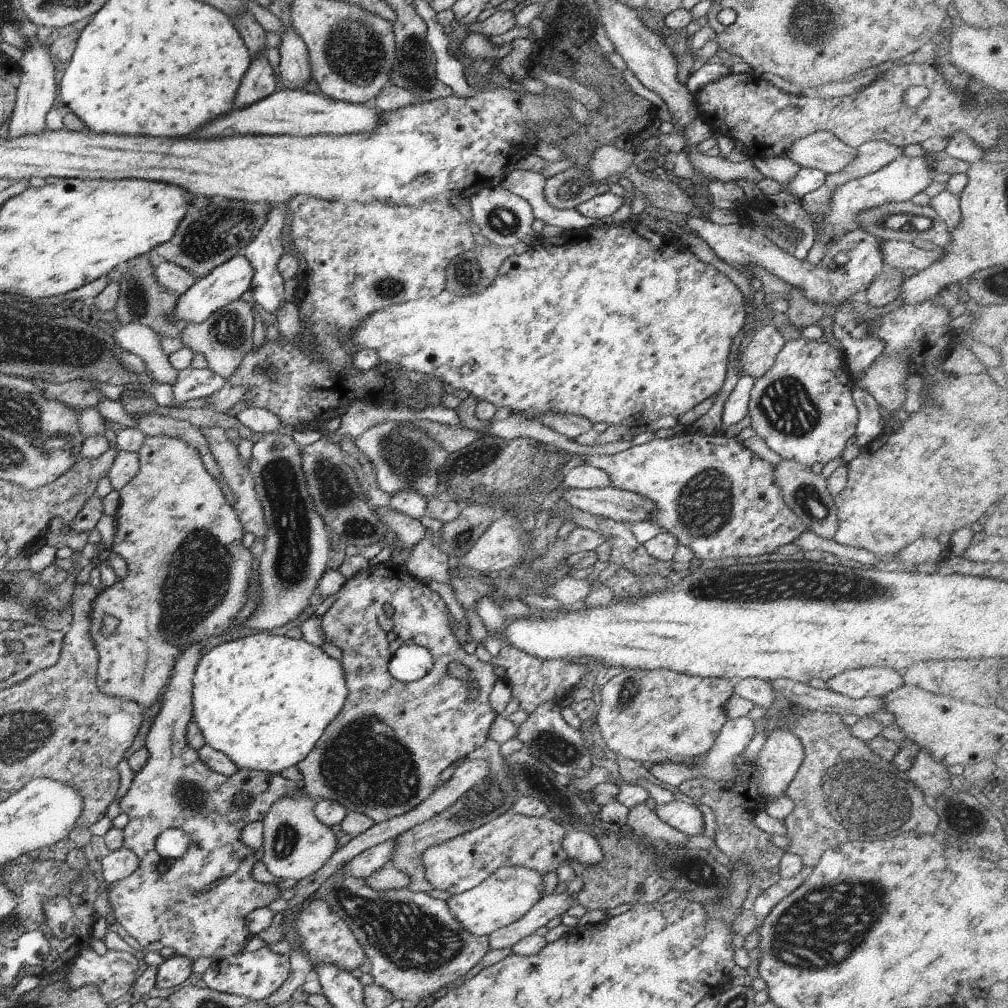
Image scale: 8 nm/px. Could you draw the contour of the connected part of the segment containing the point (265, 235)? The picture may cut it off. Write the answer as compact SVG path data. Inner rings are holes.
M272 207L267 212L264 224L259 228L256 236L248 243L244 250L244 255L250 259L255 270L250 288L252 296L266 312L273 313L274 315L276 310L286 302L284 299L285 280L277 269L278 261L284 254L283 241L286 227L288 227L286 212L285 209Z

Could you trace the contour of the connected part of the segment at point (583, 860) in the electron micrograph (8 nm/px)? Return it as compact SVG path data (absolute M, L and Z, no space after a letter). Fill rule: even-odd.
M568 830L563 838L563 847L568 858L582 867L593 867L603 861L603 850L592 835L576 830Z

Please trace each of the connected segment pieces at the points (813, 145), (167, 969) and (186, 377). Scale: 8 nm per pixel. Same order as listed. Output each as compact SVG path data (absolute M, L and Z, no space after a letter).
M830 131L808 134L784 150L784 156L794 162L803 167L820 169L826 174L842 171L857 154L857 147L846 144Z
M175 954L166 959L158 966L156 975L156 993L166 992L174 988L179 988L182 984L192 981L193 960L187 956Z
M185 368L179 371L179 377L172 384L174 402L167 407L176 408L190 399L205 398L219 391L225 384L225 380L209 368Z

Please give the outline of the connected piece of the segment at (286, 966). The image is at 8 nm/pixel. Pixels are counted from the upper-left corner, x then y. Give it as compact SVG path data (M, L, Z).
M268 945L253 952L236 953L226 959L215 961L204 973L204 980L211 989L228 994L262 1000L272 996L291 975L289 953L274 953Z

